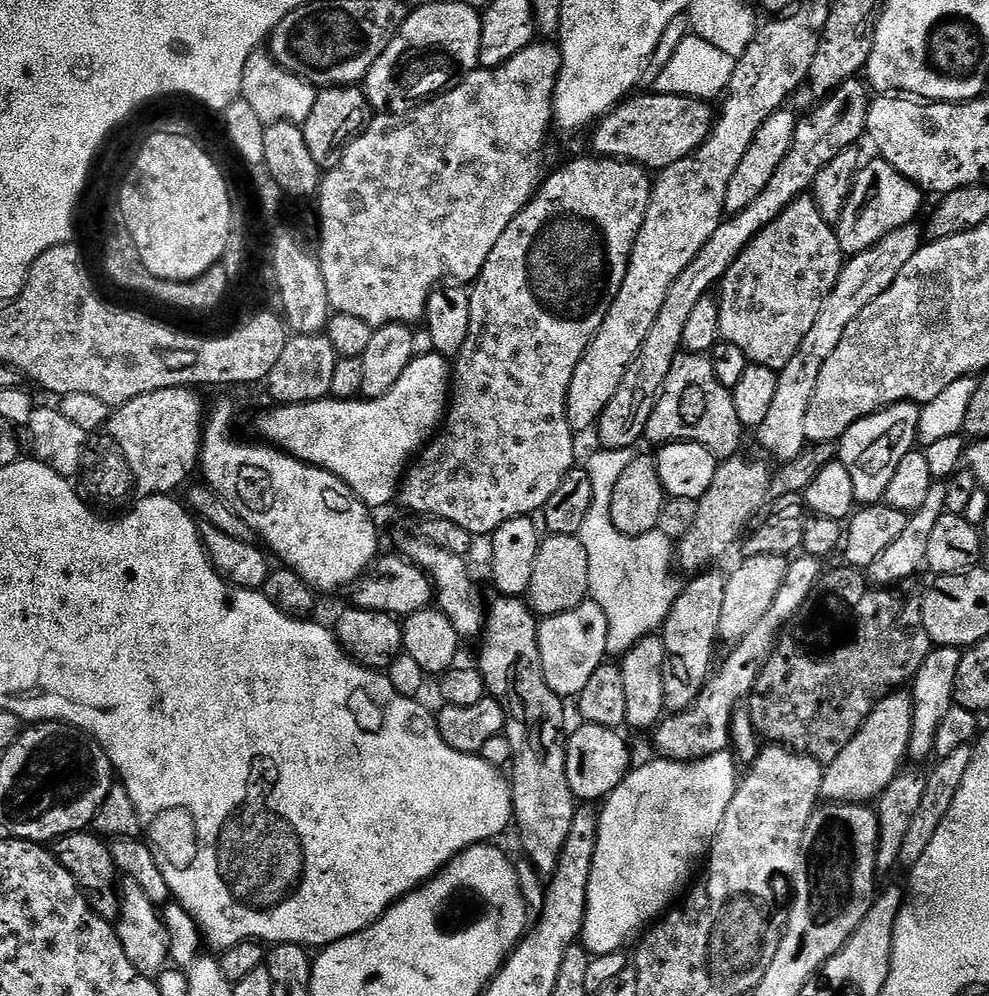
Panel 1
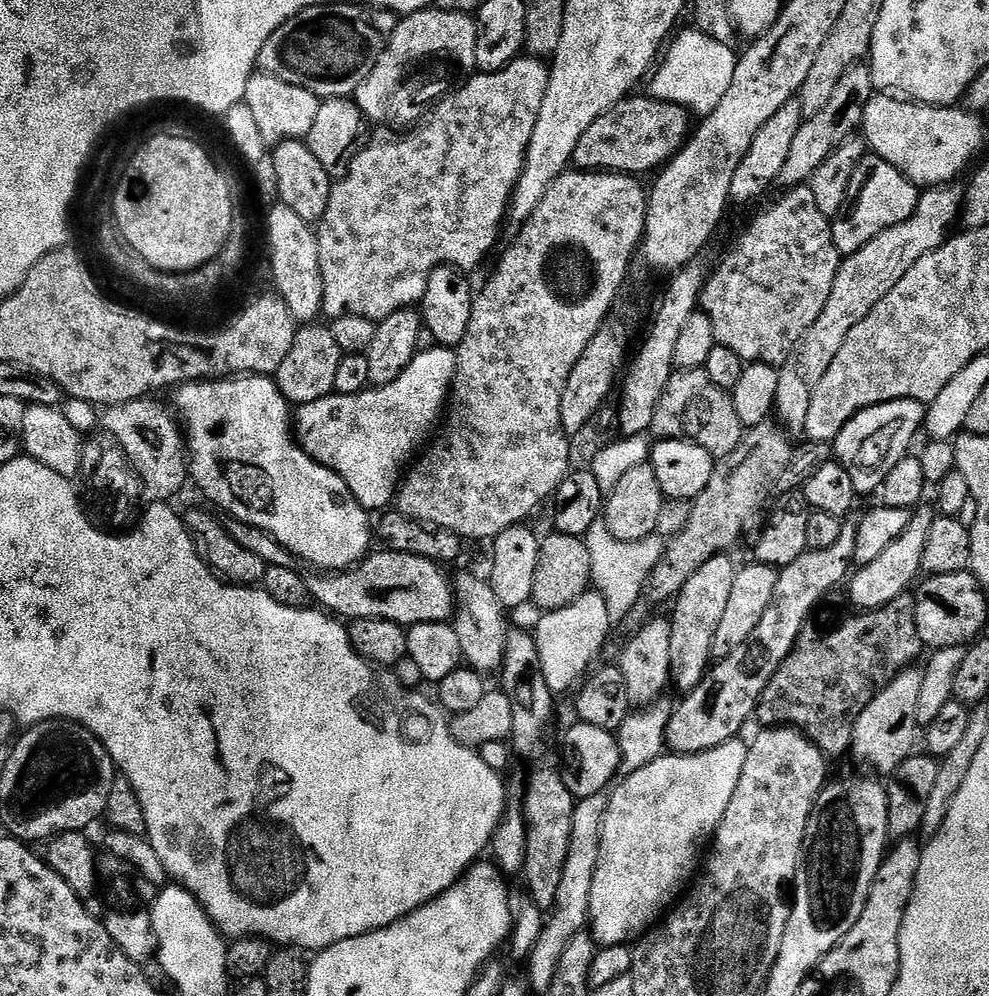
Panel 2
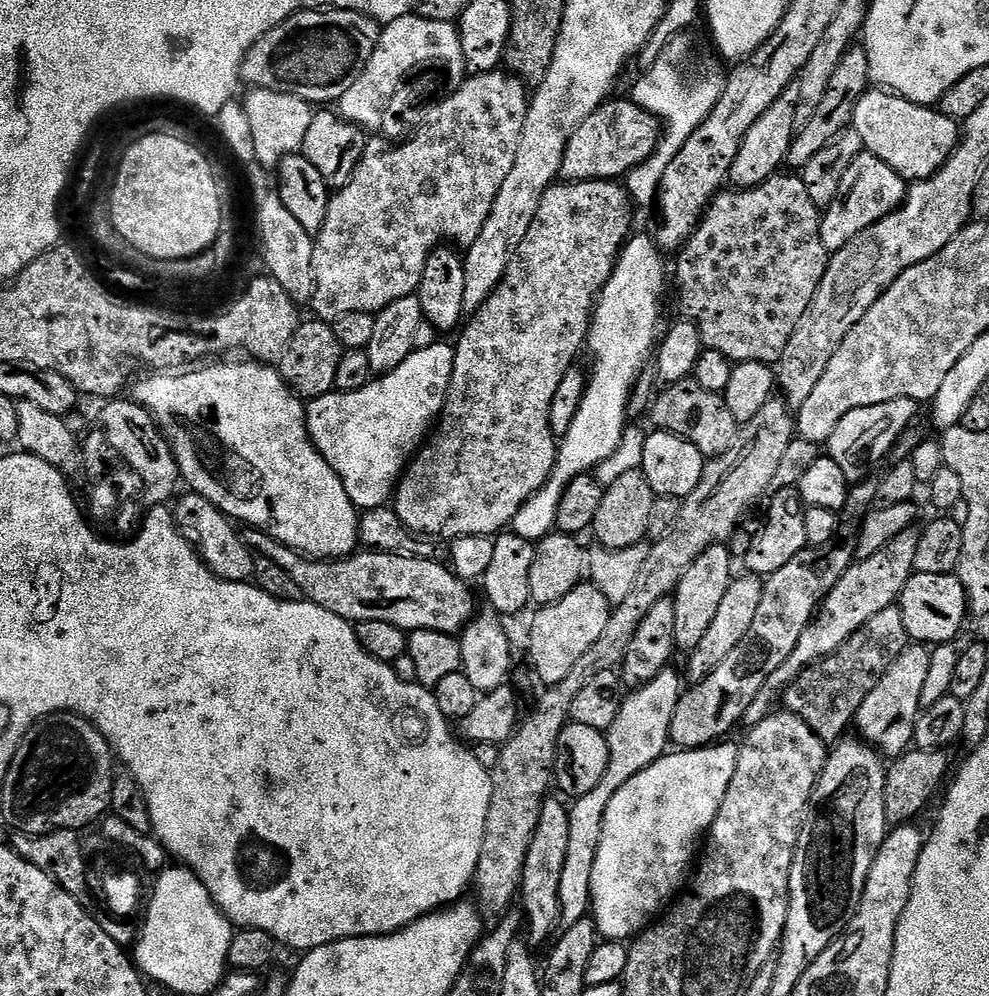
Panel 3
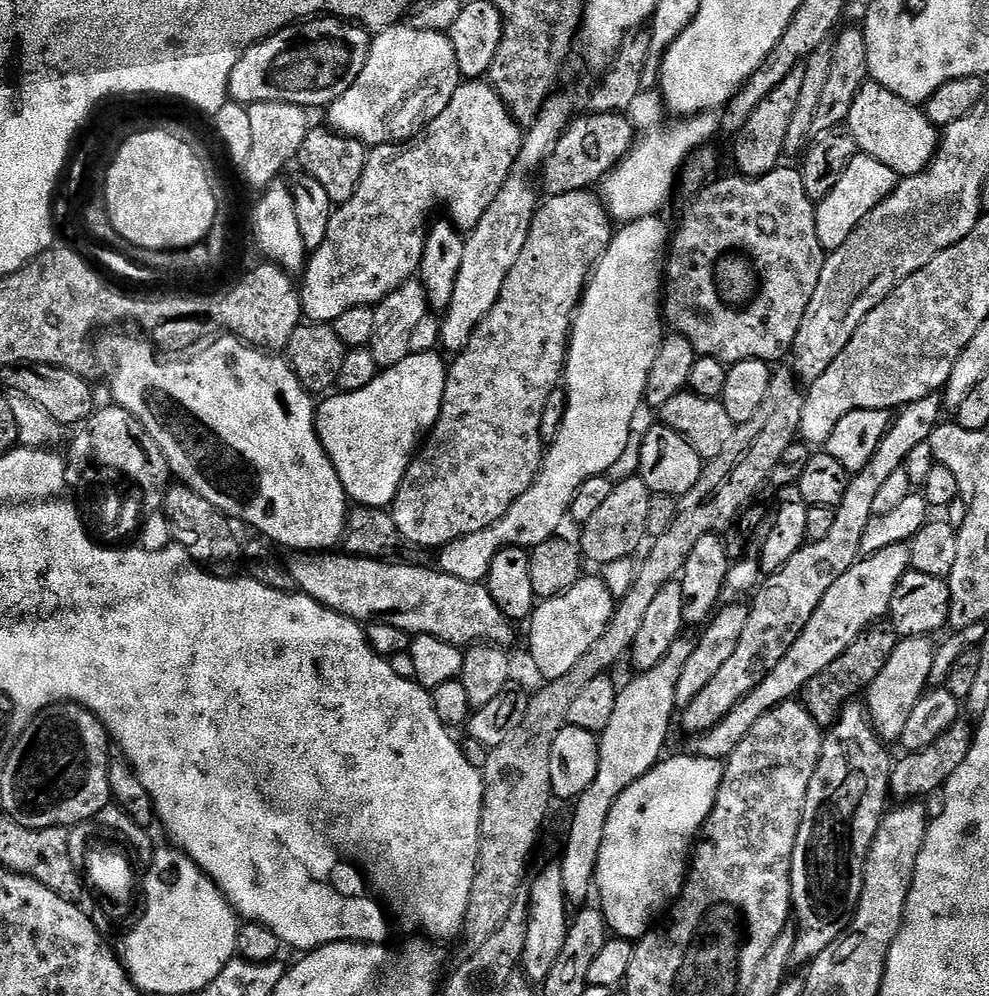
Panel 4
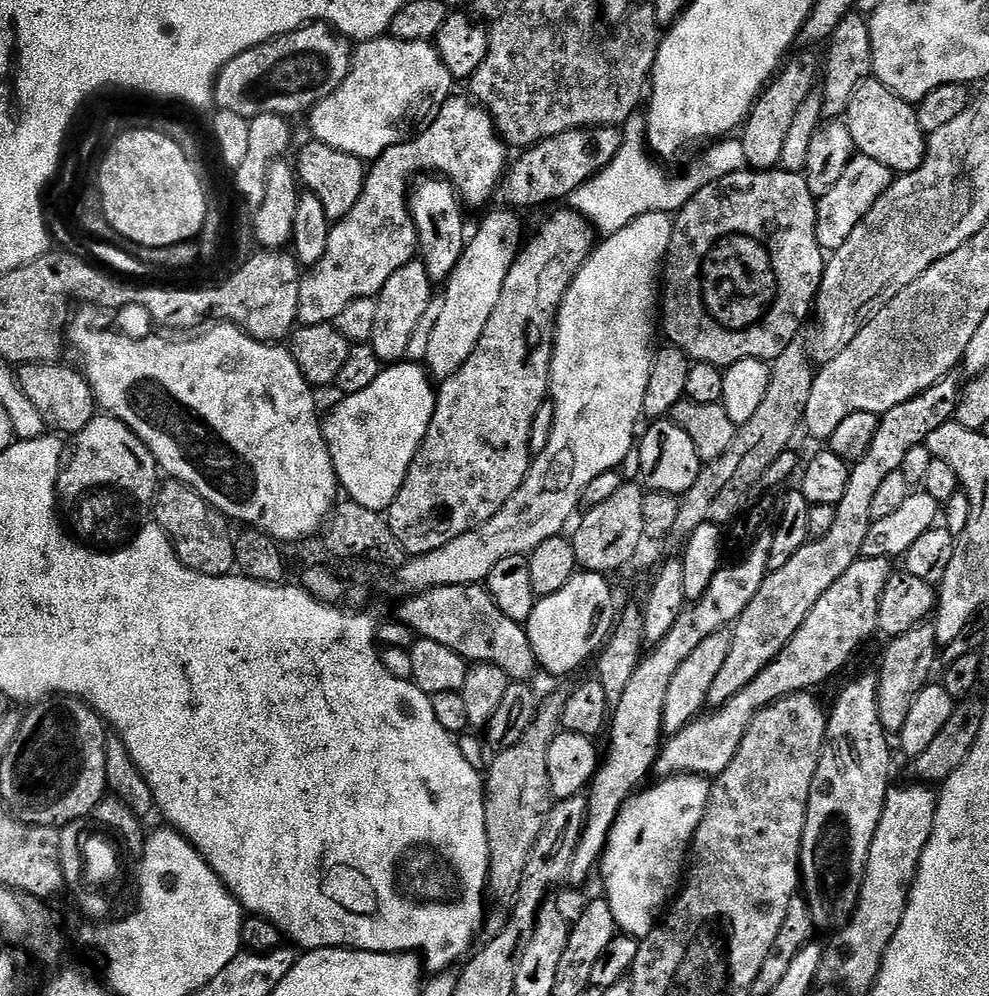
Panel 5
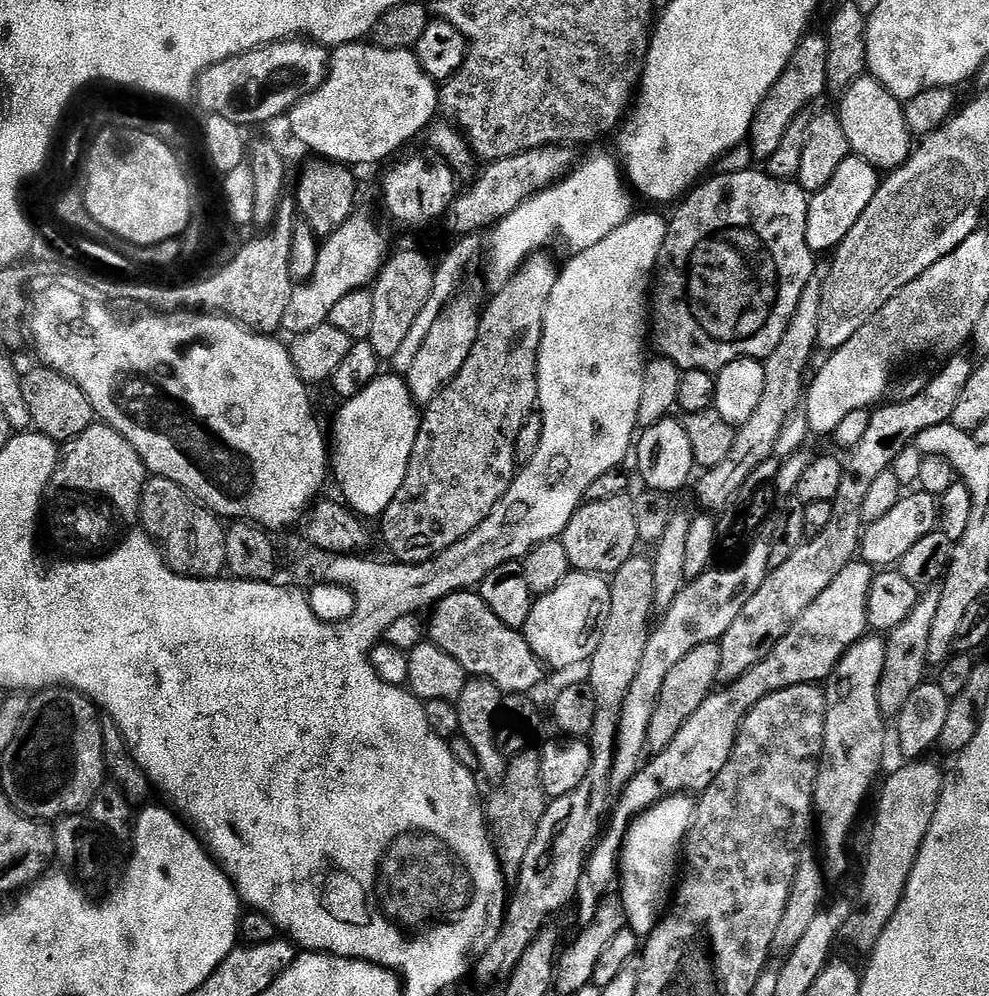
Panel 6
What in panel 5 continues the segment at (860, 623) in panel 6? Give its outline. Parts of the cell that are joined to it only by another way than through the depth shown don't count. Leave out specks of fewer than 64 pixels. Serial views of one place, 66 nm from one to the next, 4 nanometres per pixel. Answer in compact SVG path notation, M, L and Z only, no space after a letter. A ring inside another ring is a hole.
M857 558L846 574L838 577L830 590L814 602L794 636L749 684L742 686L742 690L735 692L724 704L708 710L712 712L705 711L683 730L663 741L654 765L655 775L660 778L719 776L730 762L734 762L734 754L738 752L750 722L765 705L795 692L816 690L823 680L830 679L867 638L868 624L870 628L875 621L876 612L880 609L880 595L894 571L893 565L890 565L882 558Z

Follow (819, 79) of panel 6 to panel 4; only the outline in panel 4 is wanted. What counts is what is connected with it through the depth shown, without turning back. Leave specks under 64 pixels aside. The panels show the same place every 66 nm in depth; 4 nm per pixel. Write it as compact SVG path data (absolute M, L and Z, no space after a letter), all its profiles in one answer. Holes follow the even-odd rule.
M802 66L795 67L759 103L758 109L754 110L743 127L737 131L736 136L738 138L734 146L734 160L738 166L737 171L741 175L750 178L764 176L772 172L781 163L780 158L783 159L784 156L785 140L791 124L791 116L798 106L804 72Z

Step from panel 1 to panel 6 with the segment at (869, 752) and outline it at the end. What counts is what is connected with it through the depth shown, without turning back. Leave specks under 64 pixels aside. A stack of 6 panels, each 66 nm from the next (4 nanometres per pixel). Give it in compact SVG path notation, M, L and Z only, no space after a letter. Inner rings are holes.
M936 590L919 597L910 610L910 614L886 636L886 666L882 670L882 682L878 686L878 702L880 711L885 714L898 714L902 706L906 706L910 694L918 690L920 684L925 683L924 671L930 668L926 646L930 642L930 626L934 626L934 614L938 612L940 593Z

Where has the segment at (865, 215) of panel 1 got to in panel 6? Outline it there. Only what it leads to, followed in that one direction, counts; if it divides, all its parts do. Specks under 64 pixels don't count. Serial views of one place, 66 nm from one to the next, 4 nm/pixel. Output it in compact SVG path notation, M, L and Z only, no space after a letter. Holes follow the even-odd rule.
M849 154L846 162L838 166L834 178L826 182L822 190L811 195L807 210L806 240L813 253L831 253L854 230L854 222L862 218L862 210L870 206L870 198L880 189L881 173L870 162L860 156Z

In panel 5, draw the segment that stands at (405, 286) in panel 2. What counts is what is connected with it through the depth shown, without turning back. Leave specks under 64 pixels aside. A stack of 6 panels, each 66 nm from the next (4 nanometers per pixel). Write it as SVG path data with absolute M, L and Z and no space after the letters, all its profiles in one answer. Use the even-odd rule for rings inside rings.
M456 94L449 98L431 117L432 125L425 132L415 133L416 140L405 139L390 150L386 150L377 160L371 161L358 202L354 202L354 208L341 220L332 224L330 238L326 242L322 258L311 270L303 273L296 307L296 318L301 325L327 324L335 321L336 316L351 300L379 296L390 274L394 274L394 270L408 264L417 255L416 224L412 221L412 212L408 208L410 181L417 174L439 174L447 178L455 186L457 196L469 209L482 203L487 196L489 199L499 187L510 160L509 149L500 139L491 114L484 107L473 103L467 95L464 96Z

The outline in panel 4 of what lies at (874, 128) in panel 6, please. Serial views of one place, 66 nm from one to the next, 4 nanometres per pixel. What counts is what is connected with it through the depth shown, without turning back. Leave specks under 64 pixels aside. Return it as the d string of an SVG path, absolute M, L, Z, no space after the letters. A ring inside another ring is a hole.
M869 82L858 90L858 94L854 98L854 106L850 106L850 114L846 121L846 131L854 138L857 149L863 155L878 158L878 162L882 162L882 166L890 166L890 170L894 170L897 177L900 178L917 176L936 157L938 129L935 124L931 124L928 120L923 107L906 102L898 94L886 90L882 85L875 82Z

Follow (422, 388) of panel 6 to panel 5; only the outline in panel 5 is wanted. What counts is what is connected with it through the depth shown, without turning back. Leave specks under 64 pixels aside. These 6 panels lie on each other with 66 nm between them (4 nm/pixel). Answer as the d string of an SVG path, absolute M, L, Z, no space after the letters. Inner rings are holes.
M504 206L495 210L497 212L490 213L481 222L480 229L473 236L471 233L458 266L454 266L442 285L444 293L435 297L432 329L424 344L423 360L433 381L449 380L466 362L466 358L470 358L474 346L478 346L478 338L482 338L482 330L486 330L486 322L498 304L498 294L502 292L506 274L510 274L510 266L522 247L520 220L516 217L519 215Z

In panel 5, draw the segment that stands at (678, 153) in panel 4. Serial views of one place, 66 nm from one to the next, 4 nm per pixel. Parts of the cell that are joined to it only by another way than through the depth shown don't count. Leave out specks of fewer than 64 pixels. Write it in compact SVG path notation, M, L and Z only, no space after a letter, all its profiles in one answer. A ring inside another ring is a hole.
M641 113L631 115L630 118L624 120L622 125L622 139L620 141L620 149L618 154L614 154L614 158L607 166L596 176L592 176L584 184L578 186L572 192L570 204L577 212L581 212L592 225L597 233L604 236L613 236L618 230L622 230L630 222L634 222L634 218L638 218L642 214L650 214L651 212L667 212L675 214L683 208L686 201L691 198L694 188L701 189L708 186L710 182L726 177L727 174L743 172L747 169L748 162L744 153L744 146L740 142L740 138L736 136L727 137L725 140L713 141L709 143L707 148L688 168L687 178L694 182L693 185L688 184L668 184L668 180L664 177L664 172L659 168L659 163L652 164L654 161L653 153L647 145L647 123L644 121Z

